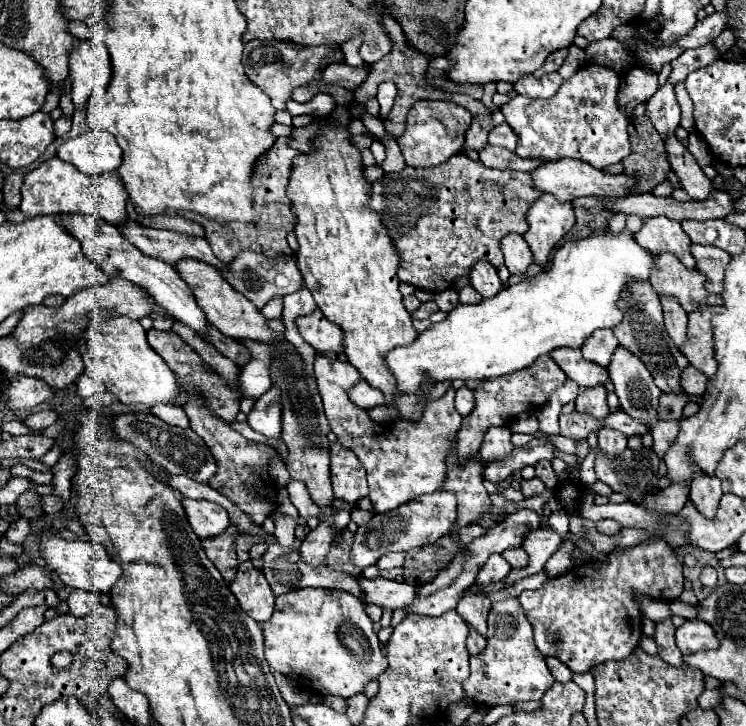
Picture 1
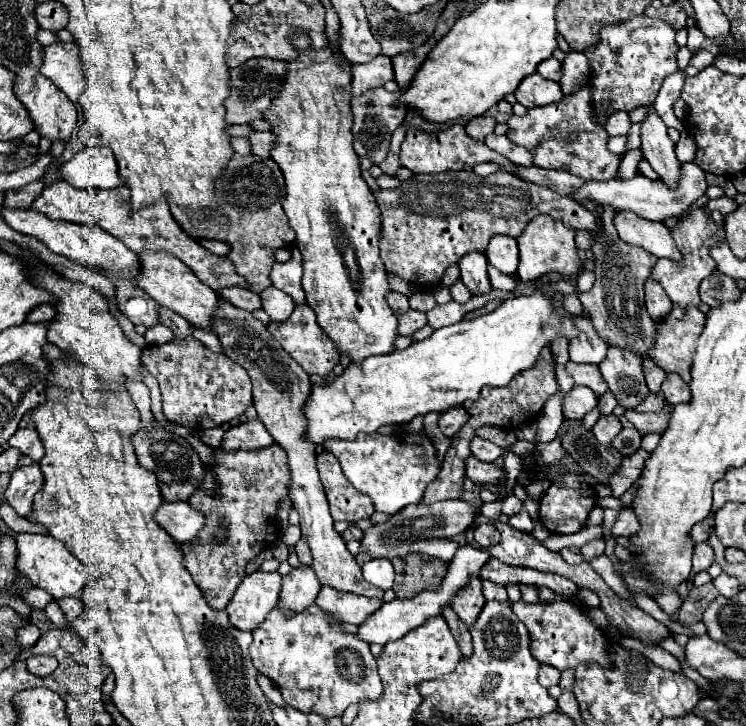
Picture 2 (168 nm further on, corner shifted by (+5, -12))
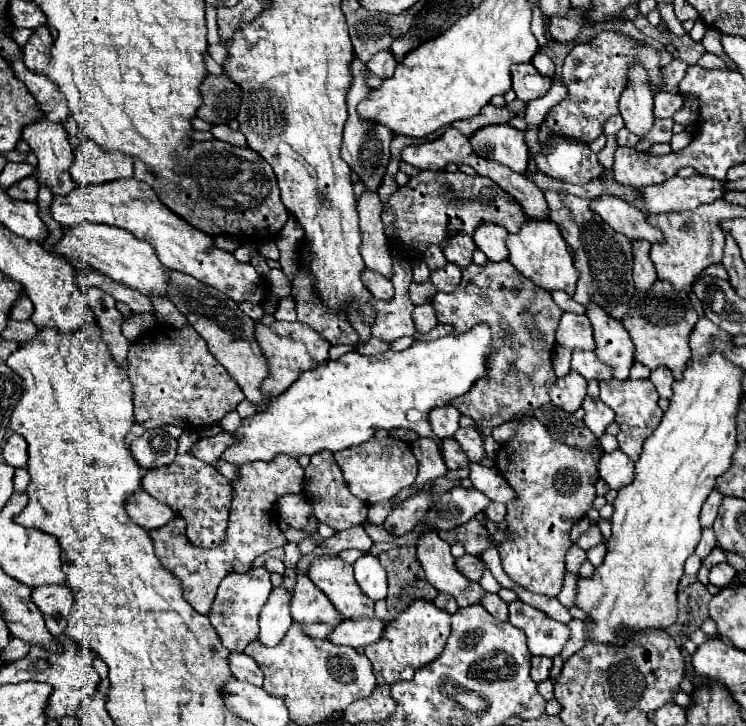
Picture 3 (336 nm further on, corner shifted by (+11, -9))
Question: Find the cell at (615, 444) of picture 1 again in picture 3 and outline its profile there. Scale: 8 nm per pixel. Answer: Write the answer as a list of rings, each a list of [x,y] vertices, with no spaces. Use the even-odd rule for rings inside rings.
[[[589,395],[585,397],[581,407],[585,409],[585,419],[583,419],[585,425],[593,431],[595,437],[601,437],[605,433],[605,427],[613,423],[613,417],[615,417],[613,409],[609,409],[601,399],[593,399]]]

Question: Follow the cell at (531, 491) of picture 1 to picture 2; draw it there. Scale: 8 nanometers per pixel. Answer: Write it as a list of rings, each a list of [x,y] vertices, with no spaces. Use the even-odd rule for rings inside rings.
[[[507,496],[505,500],[503,500],[503,514],[507,514],[507,516],[513,516],[513,514],[517,514],[519,510],[523,508],[523,500],[519,500],[517,496]]]

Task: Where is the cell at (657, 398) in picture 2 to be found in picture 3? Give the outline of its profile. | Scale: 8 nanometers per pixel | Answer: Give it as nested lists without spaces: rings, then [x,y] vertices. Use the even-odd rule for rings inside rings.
[[[609,379],[609,381],[601,381],[601,399],[615,411],[615,423],[619,425],[619,449],[631,457],[631,461],[637,461],[639,453],[641,453],[641,445],[643,441],[655,431],[655,427],[659,425],[663,411],[657,405],[657,391],[653,387],[653,383],[649,379],[625,379],[625,381],[617,381],[617,379]]]

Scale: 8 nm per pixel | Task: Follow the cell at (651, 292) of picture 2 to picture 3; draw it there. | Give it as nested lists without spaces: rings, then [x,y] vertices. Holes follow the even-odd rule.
[[[633,241],[633,281],[639,291],[651,289],[651,285],[657,281],[655,267],[649,259],[651,243],[647,241]]]

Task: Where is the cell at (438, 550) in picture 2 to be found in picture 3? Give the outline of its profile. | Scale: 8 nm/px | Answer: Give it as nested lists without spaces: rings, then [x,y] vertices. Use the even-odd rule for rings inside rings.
[[[365,521],[365,523],[363,523],[363,529],[369,533],[369,537],[371,537],[375,543],[391,543],[391,541],[395,541],[395,537],[391,537],[391,535],[383,529],[383,525],[371,525],[369,521]]]

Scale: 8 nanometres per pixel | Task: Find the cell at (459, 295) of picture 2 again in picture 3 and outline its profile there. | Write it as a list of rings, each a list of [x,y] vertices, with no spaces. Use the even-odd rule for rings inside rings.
[[[447,263],[445,267],[439,267],[435,271],[431,271],[429,281],[445,293],[451,293],[459,283],[461,283],[461,269],[457,269],[457,265]]]

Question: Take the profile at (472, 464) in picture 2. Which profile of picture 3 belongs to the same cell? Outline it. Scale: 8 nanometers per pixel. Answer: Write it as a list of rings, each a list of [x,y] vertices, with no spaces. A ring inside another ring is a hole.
[[[447,437],[441,441],[441,457],[447,465],[447,469],[457,469],[467,461],[467,455],[461,451],[457,441],[453,437]]]

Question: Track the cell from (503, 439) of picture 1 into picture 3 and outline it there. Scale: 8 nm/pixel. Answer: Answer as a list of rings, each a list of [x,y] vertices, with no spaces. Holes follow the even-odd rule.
[[[467,427],[467,429],[457,429],[457,433],[453,435],[453,439],[457,439],[457,443],[461,445],[461,449],[465,451],[465,455],[471,461],[481,461],[485,457],[483,451],[483,441],[477,433],[475,427]]]

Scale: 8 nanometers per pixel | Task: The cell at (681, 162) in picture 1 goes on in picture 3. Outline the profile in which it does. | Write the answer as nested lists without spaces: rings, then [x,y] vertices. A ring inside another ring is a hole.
[[[633,61],[629,69],[629,85],[621,93],[619,113],[625,119],[625,127],[645,137],[653,125],[653,93],[649,89],[649,75],[639,61]]]

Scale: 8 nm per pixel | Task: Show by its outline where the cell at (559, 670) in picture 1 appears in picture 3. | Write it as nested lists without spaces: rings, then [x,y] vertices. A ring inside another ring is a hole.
[[[533,657],[531,663],[531,677],[533,681],[545,681],[549,679],[549,671],[551,671],[551,659],[549,657]]]

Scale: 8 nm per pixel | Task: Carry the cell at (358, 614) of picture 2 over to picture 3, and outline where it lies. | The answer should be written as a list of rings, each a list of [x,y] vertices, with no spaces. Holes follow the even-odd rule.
[[[299,575],[296,579],[291,617],[293,617],[295,623],[301,623],[301,625],[307,625],[307,623],[339,625],[341,623],[341,617],[339,617],[337,609],[313,585],[313,581],[309,581],[307,575]]]

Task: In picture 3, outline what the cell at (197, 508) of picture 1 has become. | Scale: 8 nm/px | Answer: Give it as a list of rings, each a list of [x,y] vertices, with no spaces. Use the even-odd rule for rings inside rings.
[[[143,489],[133,493],[133,497],[129,497],[129,501],[125,503],[125,511],[129,513],[133,523],[141,525],[147,531],[159,529],[159,527],[167,525],[171,519],[175,519],[173,509],[169,509],[165,503],[153,499]]]

